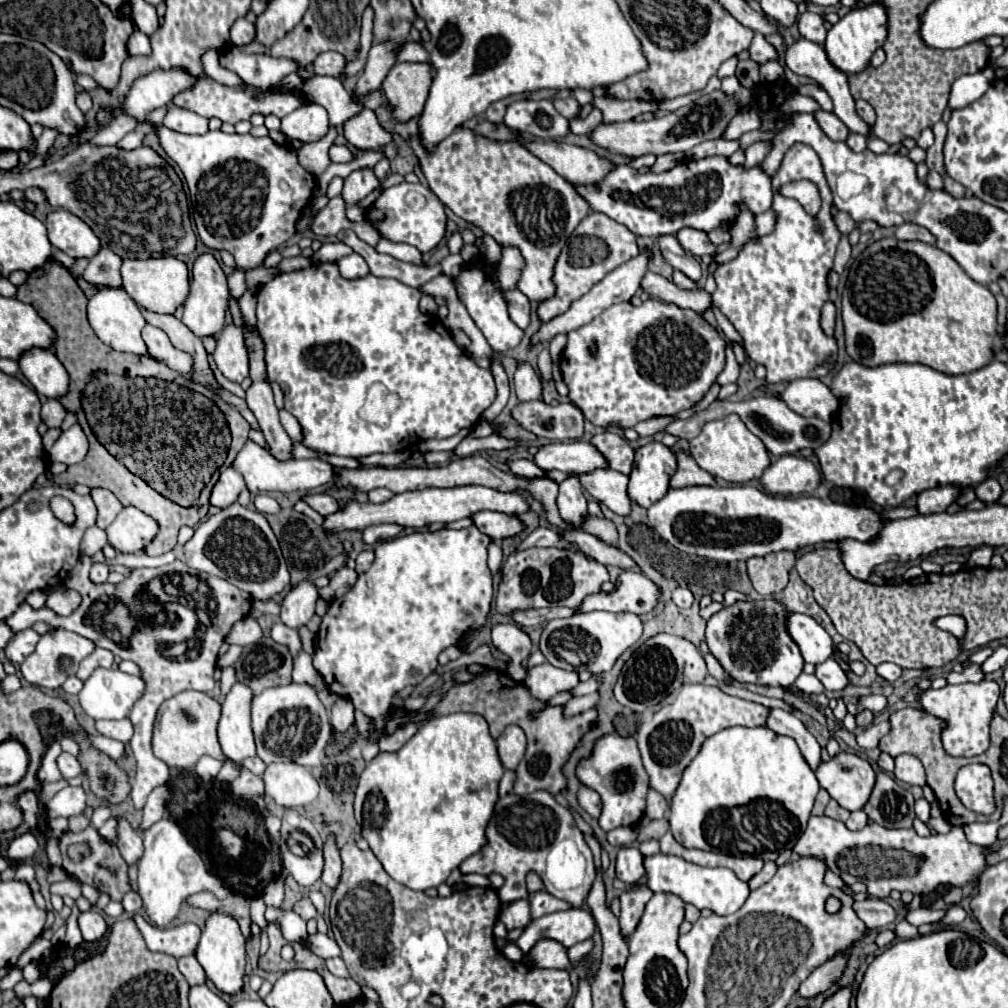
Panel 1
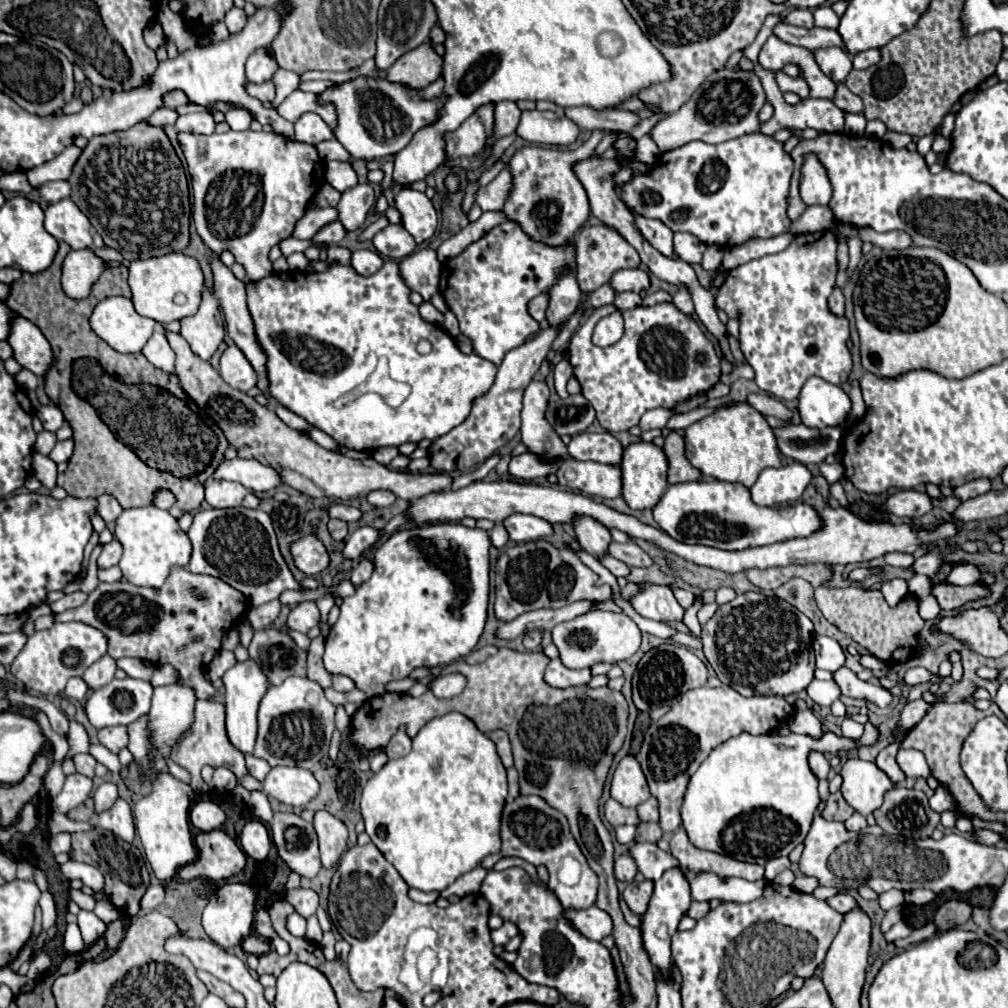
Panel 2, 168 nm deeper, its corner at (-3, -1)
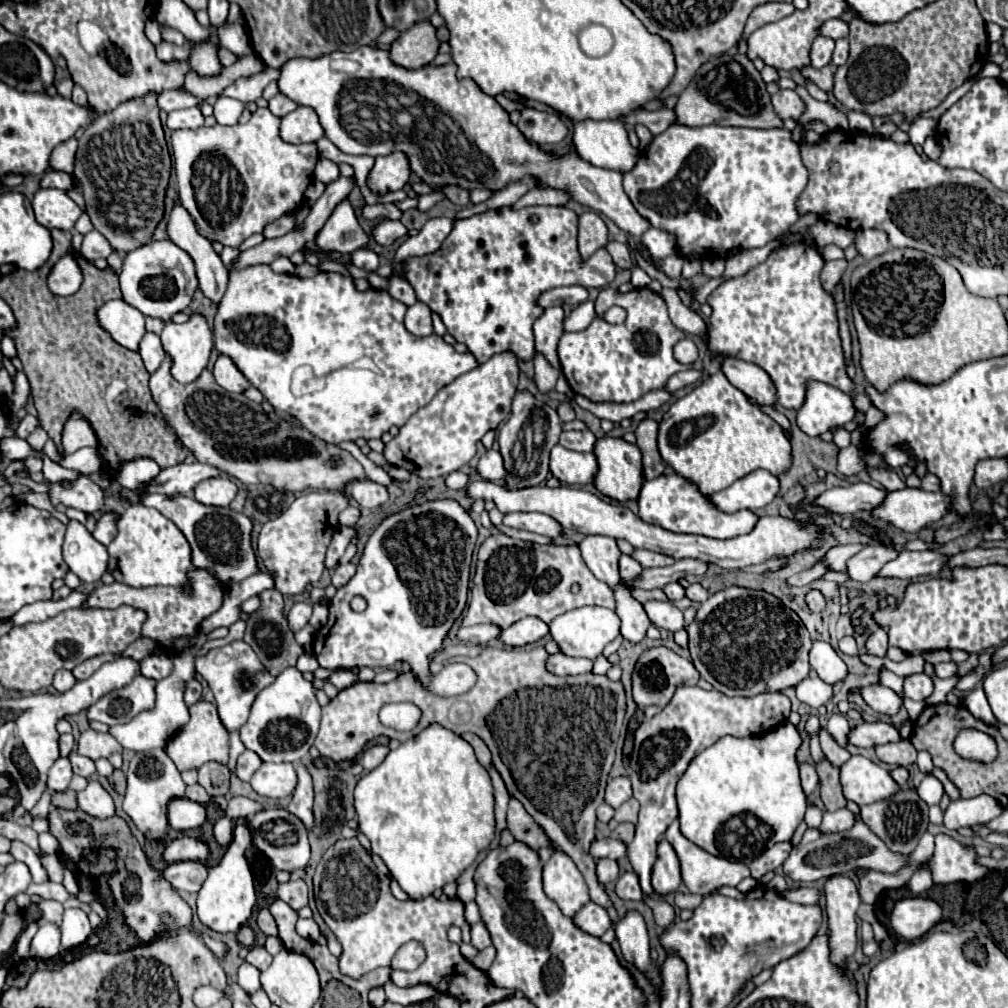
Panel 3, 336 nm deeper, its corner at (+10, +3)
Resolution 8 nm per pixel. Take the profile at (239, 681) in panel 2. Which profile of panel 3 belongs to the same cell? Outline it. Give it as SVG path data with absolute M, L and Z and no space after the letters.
M242 640L226 644L216 650L210 650L206 656L196 658L196 672L202 674L202 678L208 682L208 686L216 698L220 720L228 732L238 732L246 724L248 714L250 714L250 706L252 706L256 694L264 686L272 684L272 680L274 680L266 672L266 668L260 664L254 650Z

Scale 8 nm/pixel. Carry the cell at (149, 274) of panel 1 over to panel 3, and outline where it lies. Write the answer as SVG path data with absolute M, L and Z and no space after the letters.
M154 240L126 254L120 270L120 290L126 304L140 310L144 316L172 320L174 314L184 312L198 288L192 258L170 240Z

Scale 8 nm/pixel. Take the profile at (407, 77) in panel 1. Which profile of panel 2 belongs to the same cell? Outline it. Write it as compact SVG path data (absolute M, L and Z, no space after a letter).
M423 42L419 48L405 52L389 70L387 78L391 82L401 82L411 88L425 88L441 76L443 58L433 50L429 42Z

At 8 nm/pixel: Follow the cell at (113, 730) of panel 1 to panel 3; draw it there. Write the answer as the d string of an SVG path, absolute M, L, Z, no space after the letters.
M92 728L82 732L78 740L78 752L92 760L108 758L112 752L120 752L120 750L122 746L114 740L114 736L110 736L108 732L96 732Z

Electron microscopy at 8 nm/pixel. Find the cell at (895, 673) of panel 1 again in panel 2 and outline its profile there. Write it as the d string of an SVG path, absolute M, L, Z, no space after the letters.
M909 668L907 674L905 674L905 682L907 682L909 686L923 684L923 682L935 682L935 684L941 684L941 676L931 674L931 672L925 670L925 668Z

